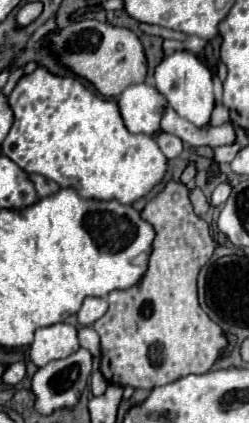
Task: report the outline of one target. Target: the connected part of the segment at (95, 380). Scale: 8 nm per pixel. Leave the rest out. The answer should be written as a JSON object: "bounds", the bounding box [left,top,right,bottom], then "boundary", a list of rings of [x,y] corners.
{"bounds":[90,371,108,396],"boundary":[[[100,371],[92,373],[90,387],[94,396],[102,395],[106,391],[108,384]]]}

